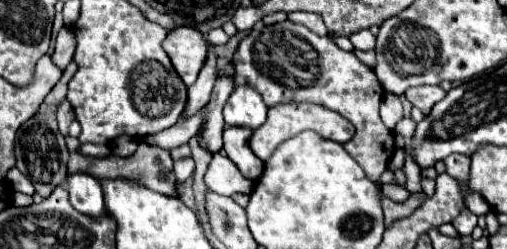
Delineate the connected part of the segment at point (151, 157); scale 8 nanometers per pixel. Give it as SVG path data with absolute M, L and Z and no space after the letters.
M66 137L66 145L70 149L70 161L68 161L68 177L70 179L72 175L76 173L86 173L94 179L116 179L116 177L126 177L126 179L140 179L140 183L152 191L158 191L158 193L164 193L164 195L170 195L170 197L176 197L176 191L174 191L174 185L176 185L176 177L174 177L174 171L172 171L172 159L170 159L170 149L162 149L162 147L156 147L156 145L150 145L146 141L140 141L138 143L138 149L132 157L118 157L118 155L108 155L108 157L84 157L78 153L78 147L80 147L80 141L76 137Z

